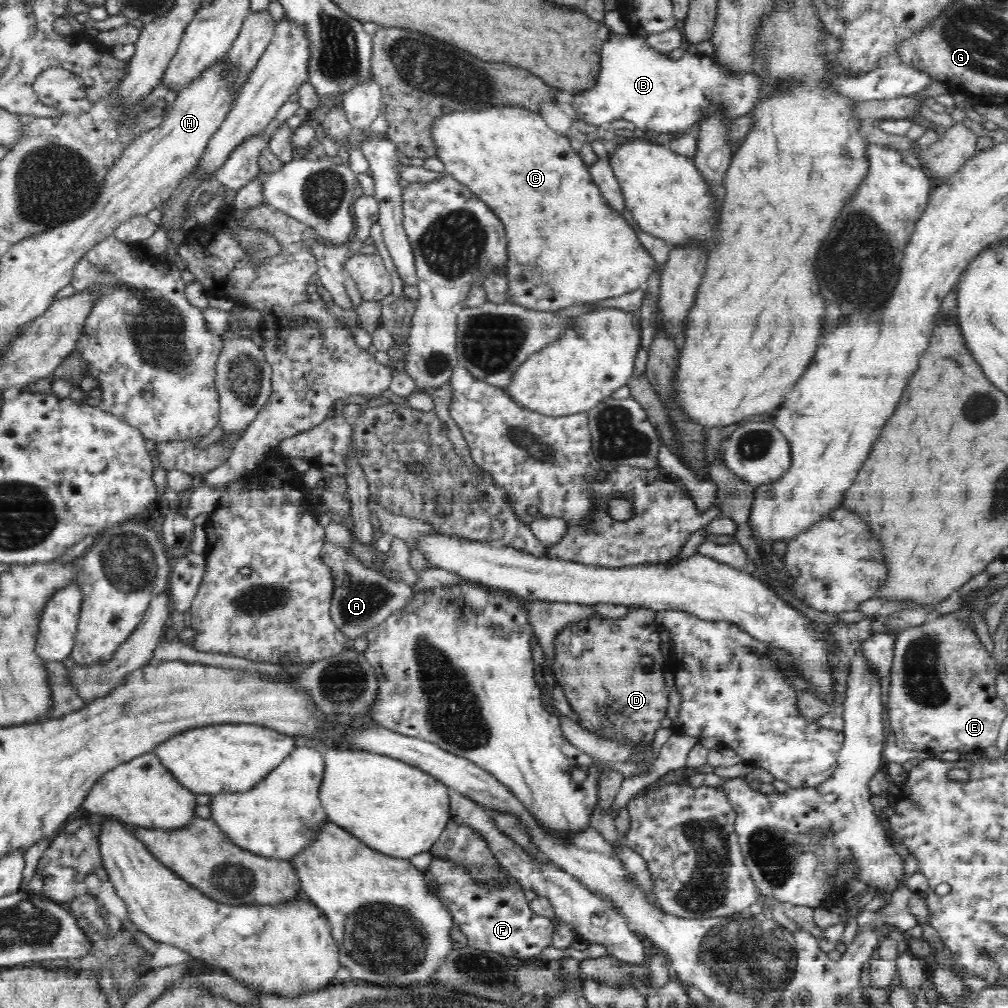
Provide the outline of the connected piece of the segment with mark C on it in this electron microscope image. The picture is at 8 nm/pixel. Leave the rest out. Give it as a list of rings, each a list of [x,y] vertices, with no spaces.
[[[488,108],[488,112],[460,112],[460,116],[444,116],[440,124],[436,124],[436,151],[437,158],[443,162],[445,172],[451,173],[456,180],[465,184],[471,191],[483,200],[496,216],[503,221],[505,232],[508,232],[507,264],[506,278],[508,279],[508,302],[523,306],[530,310],[540,312],[550,312],[563,308],[566,312],[574,310],[576,307],[589,302],[598,302],[614,296],[628,294],[632,290],[645,287],[648,276],[655,271],[656,263],[652,255],[642,246],[634,229],[622,217],[619,212],[614,212],[610,204],[607,203],[606,197],[599,191],[598,185],[592,180],[590,169],[586,168],[584,161],[580,158],[576,150],[571,147],[571,140],[562,133],[552,129],[547,121],[539,115],[538,112],[529,111],[528,109],[518,108]]]

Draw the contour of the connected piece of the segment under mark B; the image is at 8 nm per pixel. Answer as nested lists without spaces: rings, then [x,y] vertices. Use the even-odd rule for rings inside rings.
[[[609,32],[612,36],[608,36],[610,40],[602,46],[602,60],[600,60],[600,66],[597,70],[597,76],[595,77],[595,83],[586,89],[582,89],[581,92],[576,92],[576,96],[574,96],[574,100],[578,100],[580,102],[580,112],[582,114],[578,114],[578,118],[587,122],[588,124],[596,125],[596,126],[606,126],[611,123],[613,120],[628,120],[633,122],[635,126],[638,126],[638,131],[646,128],[646,130],[654,130],[656,134],[660,134],[662,132],[680,132],[680,130],[686,130],[688,126],[692,126],[692,124],[696,124],[706,112],[708,112],[708,98],[710,98],[710,102],[722,102],[724,106],[726,106],[726,110],[728,110],[728,114],[734,117],[744,116],[745,114],[749,114],[749,110],[753,108],[755,102],[758,99],[761,99],[761,92],[759,92],[759,88],[761,87],[761,78],[757,78],[756,74],[752,72],[739,72],[730,71],[726,67],[726,65],[719,64],[718,61],[714,61],[713,57],[710,55],[702,55],[702,58],[698,58],[698,54],[696,56],[690,56],[687,52],[680,58],[680,60],[670,60],[668,58],[668,54],[660,54],[660,52],[656,51],[656,48],[650,47],[650,44],[646,41],[645,37],[640,37],[639,35],[630,33],[627,35],[618,35],[613,32]]]

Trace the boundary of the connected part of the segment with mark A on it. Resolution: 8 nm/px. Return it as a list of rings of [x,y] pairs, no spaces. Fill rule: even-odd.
[[[326,538],[323,540],[322,560],[334,571],[335,590],[331,598],[331,619],[352,642],[360,636],[367,636],[368,632],[374,631],[393,612],[404,608],[415,598],[416,592],[406,582],[386,577],[380,569],[364,565],[354,559],[352,553],[346,553],[344,547]]]

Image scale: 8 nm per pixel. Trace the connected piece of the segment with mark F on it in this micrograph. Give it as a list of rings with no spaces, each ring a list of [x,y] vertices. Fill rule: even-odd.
[[[433,859],[429,872],[438,886],[439,900],[466,936],[468,946],[512,956],[514,960],[522,961],[536,959],[540,952],[550,945],[554,936],[554,922],[558,922],[558,918],[550,920],[530,910],[522,885],[510,875],[509,880],[503,883],[502,890],[492,890],[490,893],[487,888],[473,884],[469,870],[454,863]]]

